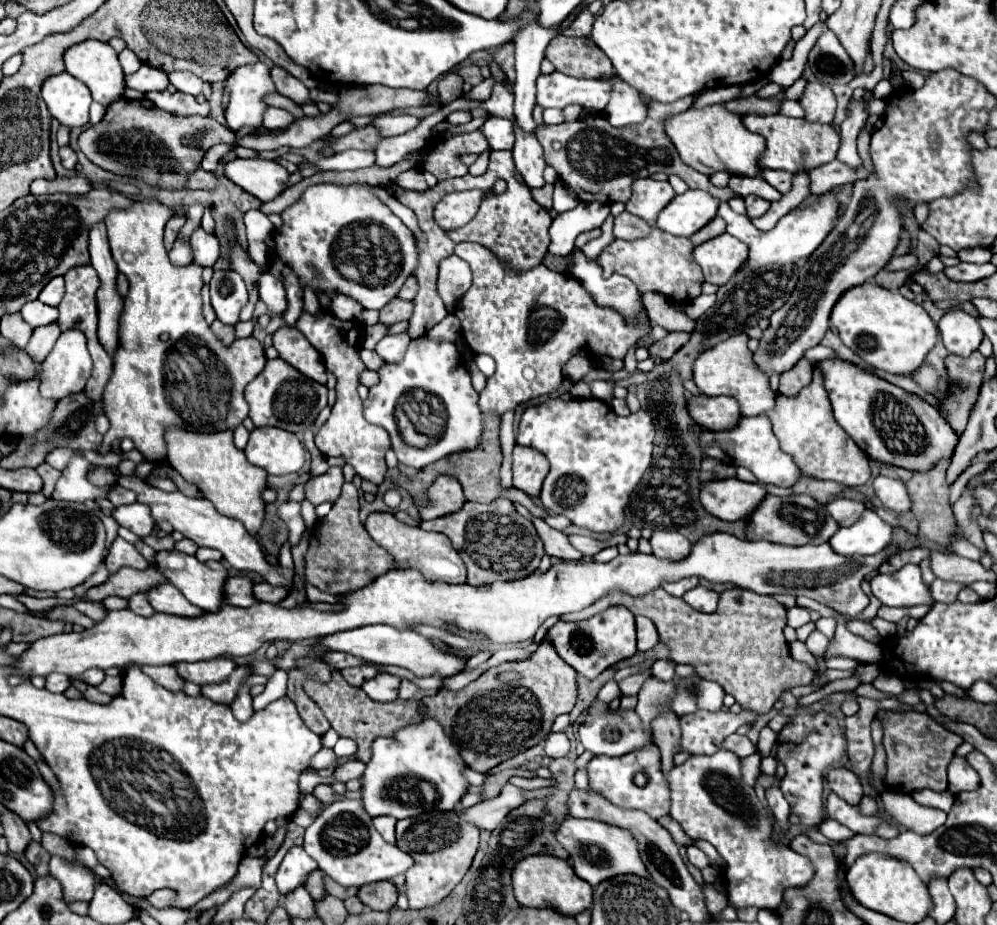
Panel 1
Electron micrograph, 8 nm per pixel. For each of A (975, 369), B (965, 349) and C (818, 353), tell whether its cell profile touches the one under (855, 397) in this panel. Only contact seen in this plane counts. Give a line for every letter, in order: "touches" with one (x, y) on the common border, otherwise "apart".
A: touches (948, 423)
B: apart
C: touches (825, 359)

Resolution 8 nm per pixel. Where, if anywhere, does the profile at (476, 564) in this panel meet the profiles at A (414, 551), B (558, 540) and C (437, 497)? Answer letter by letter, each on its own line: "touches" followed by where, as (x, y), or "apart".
A: touches (452, 547)
B: touches (539, 536)
C: touches (443, 515)

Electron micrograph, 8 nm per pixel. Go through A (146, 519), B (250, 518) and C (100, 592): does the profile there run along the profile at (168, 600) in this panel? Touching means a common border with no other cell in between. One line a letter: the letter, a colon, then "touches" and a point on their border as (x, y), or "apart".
A: apart
B: apart
C: touches (155, 585)

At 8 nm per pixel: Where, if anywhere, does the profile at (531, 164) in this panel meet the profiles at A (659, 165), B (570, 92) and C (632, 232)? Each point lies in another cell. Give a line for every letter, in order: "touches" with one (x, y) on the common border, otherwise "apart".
A: touches (542, 148)
B: apart
C: apart

